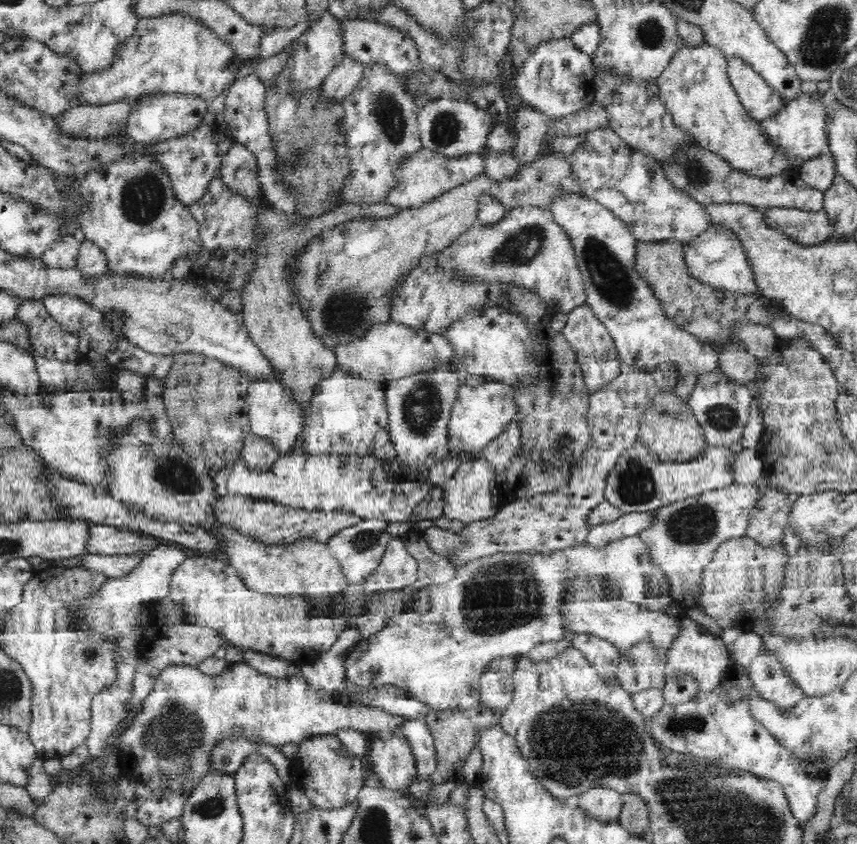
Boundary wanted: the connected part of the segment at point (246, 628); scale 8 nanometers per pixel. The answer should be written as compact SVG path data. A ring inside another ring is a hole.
M211 555L188 556L187 560L183 561L172 574L169 596L174 602L182 606L186 622L218 631L226 645L242 650L254 649L258 652L296 662L309 663L319 654L328 652L330 647L336 643L341 632L347 629L344 627L346 620L343 618L342 594L336 597L337 602L333 603L333 611L330 616L318 616L316 612L309 610L308 603L300 596L266 595L249 590L232 565L224 564L224 562L214 559Z

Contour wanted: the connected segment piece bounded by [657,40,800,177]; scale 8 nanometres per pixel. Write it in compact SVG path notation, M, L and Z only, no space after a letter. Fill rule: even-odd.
M706 40L700 44L680 45L670 64L657 78L661 99L666 103L669 112L673 114L675 124L686 129L686 131L690 131L694 135L694 139L697 140L699 147L722 156L732 167L740 169L740 171L748 171L748 173L764 175L764 177L784 171L797 174L800 163L790 163L784 153L772 149L768 140L759 130L759 122L754 121L746 113L743 104L740 103L739 97L730 83L727 62L728 59L724 51L718 45L710 44Z

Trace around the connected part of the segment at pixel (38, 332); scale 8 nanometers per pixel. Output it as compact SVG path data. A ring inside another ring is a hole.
M41 299L20 302L15 318L26 326L36 358L52 358L62 362L81 360L77 336L61 328L49 315Z

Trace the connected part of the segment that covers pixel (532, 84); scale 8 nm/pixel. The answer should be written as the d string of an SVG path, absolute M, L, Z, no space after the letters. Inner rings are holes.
M571 36L554 37L542 41L518 69L514 88L524 103L556 120L582 111L595 102L594 75L590 53L578 49Z

